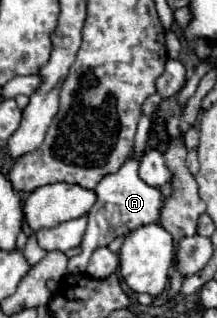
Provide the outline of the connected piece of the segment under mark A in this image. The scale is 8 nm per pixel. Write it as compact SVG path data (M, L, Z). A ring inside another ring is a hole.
M143 116L139 120L139 128L137 128L137 136L135 136L135 154L119 168L119 172L105 176L99 186L95 188L97 200L93 204L93 208L89 210L87 218L87 232L83 236L81 242L81 254L69 258L69 266L67 266L67 274L83 274L87 268L87 262L91 258L91 254L99 248L99 246L107 246L109 242L113 242L117 236L123 236L143 224L157 224L161 218L161 208L163 208L163 196L159 188L153 188L149 184L145 184L139 174L139 156L145 152L147 148L147 138L149 138L149 128L151 128L153 116Z

